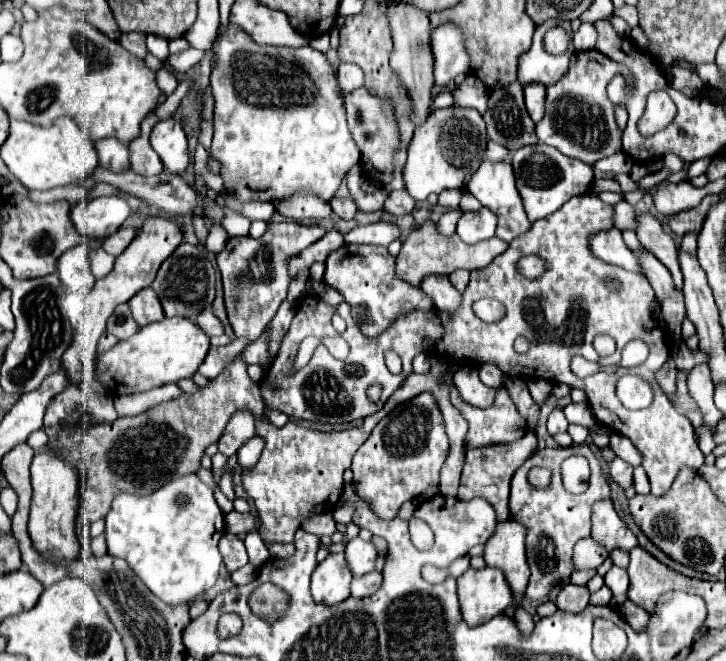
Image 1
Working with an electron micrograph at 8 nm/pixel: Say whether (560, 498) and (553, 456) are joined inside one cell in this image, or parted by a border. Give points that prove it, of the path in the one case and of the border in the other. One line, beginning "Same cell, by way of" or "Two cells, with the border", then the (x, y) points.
Same cell, by way of (556, 477)

